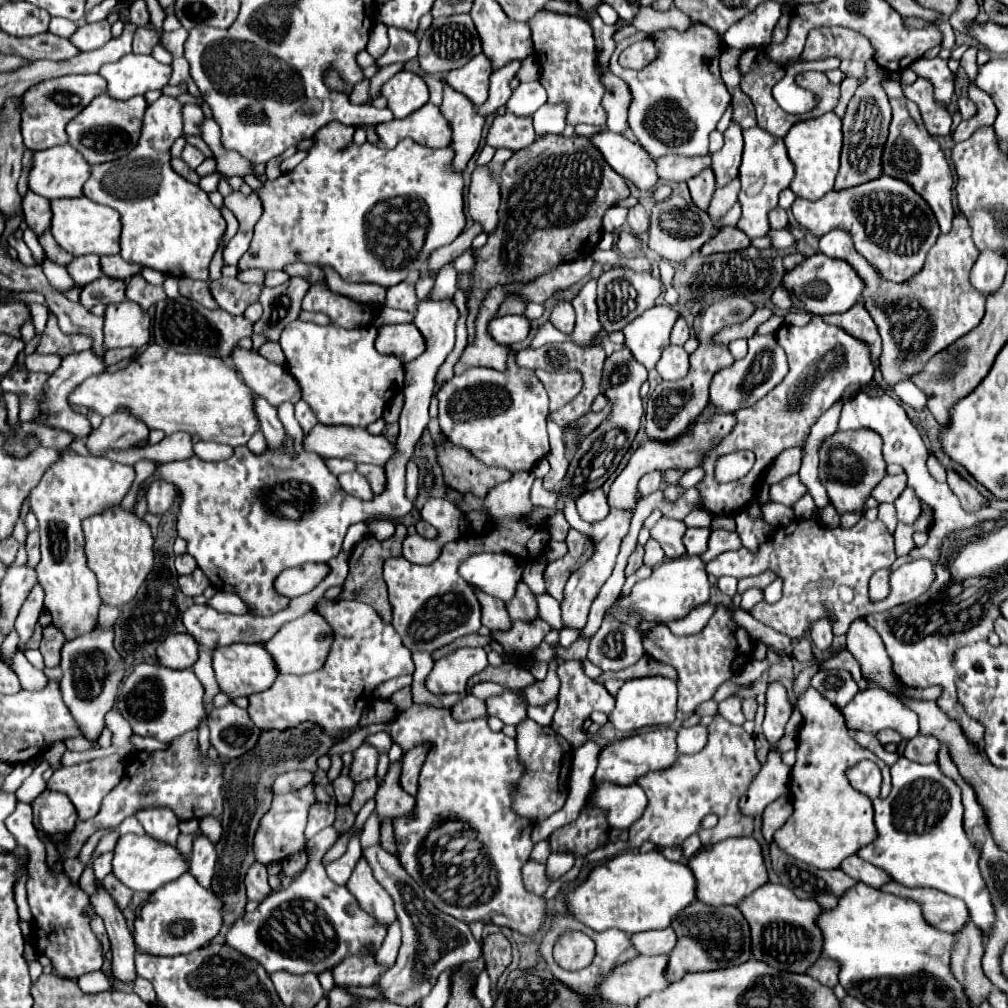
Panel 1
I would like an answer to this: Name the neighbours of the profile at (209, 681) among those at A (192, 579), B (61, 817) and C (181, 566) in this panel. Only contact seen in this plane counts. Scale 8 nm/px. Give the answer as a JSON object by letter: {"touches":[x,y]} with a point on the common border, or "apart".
{"A":"apart","B":"apart","C":"apart"}

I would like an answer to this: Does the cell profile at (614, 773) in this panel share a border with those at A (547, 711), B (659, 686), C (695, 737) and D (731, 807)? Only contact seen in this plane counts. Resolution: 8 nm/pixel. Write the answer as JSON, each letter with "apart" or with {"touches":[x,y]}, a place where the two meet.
{"A":"apart","B":{"touches":[647,727]},"C":{"touches":[676,743]},"D":{"touches":[659,770]}}

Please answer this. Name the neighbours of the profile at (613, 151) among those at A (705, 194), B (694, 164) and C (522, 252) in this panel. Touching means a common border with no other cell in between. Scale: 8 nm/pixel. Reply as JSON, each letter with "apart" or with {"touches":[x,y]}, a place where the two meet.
{"A":"apart","B":{"touches":[655,169]},"C":{"touches":[604,160]}}

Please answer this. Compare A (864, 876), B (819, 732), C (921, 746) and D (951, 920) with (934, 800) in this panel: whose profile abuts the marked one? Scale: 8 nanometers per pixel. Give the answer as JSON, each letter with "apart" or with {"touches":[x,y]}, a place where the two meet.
{"A":{"touches":[875,865]},"B":{"touches":[873,824]},"C":{"touches":[917,761]},"D":{"touches":[939,890]}}

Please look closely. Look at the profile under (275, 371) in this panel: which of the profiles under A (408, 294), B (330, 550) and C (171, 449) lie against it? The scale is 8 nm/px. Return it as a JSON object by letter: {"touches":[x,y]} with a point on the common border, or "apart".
{"A":"apart","B":{"touches":[285,402]},"C":"apart"}

